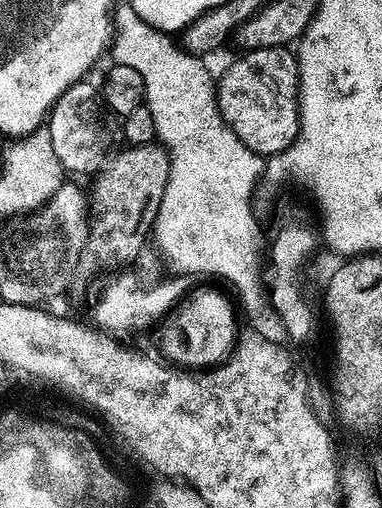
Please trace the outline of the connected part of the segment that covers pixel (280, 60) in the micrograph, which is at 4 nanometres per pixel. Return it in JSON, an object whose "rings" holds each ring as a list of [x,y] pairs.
{"rings":[[[270,46],[246,51],[232,65],[232,97],[218,101],[217,112],[243,145],[263,157],[279,155],[299,133],[299,67],[291,48]]]}

